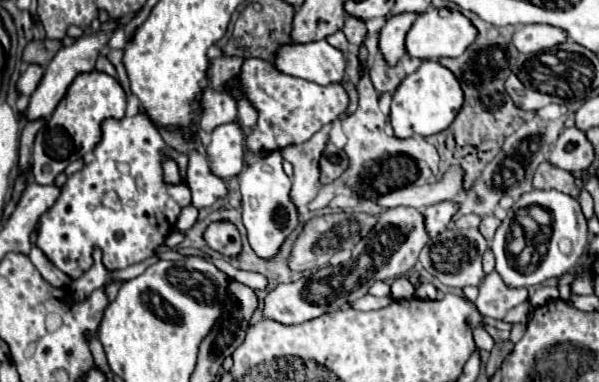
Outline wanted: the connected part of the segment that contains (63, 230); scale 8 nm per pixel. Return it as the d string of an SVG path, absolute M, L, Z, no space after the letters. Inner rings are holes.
M139 110L131 118L107 118L101 124L101 140L93 148L93 162L85 164L83 170L67 178L67 182L61 186L57 202L39 220L37 246L61 272L65 272L69 278L79 278L93 264L93 248L101 248L103 264L109 270L121 270L131 264L143 262L145 258L153 256L159 246L163 246L165 238L171 234L177 222L181 208L191 204L191 192L187 184L167 186L163 182L163 172L159 166L159 162L163 160L163 152L167 152L167 144L143 110ZM109 190L115 190L121 206L105 206L105 194Z

